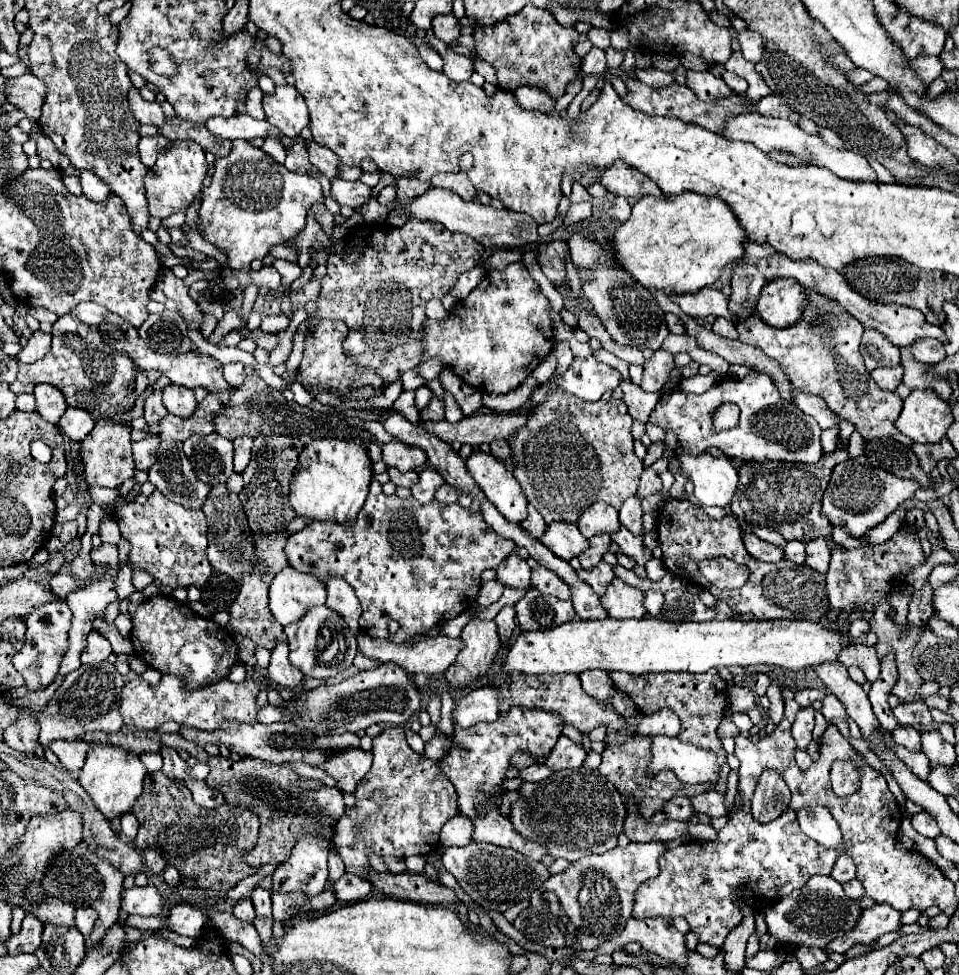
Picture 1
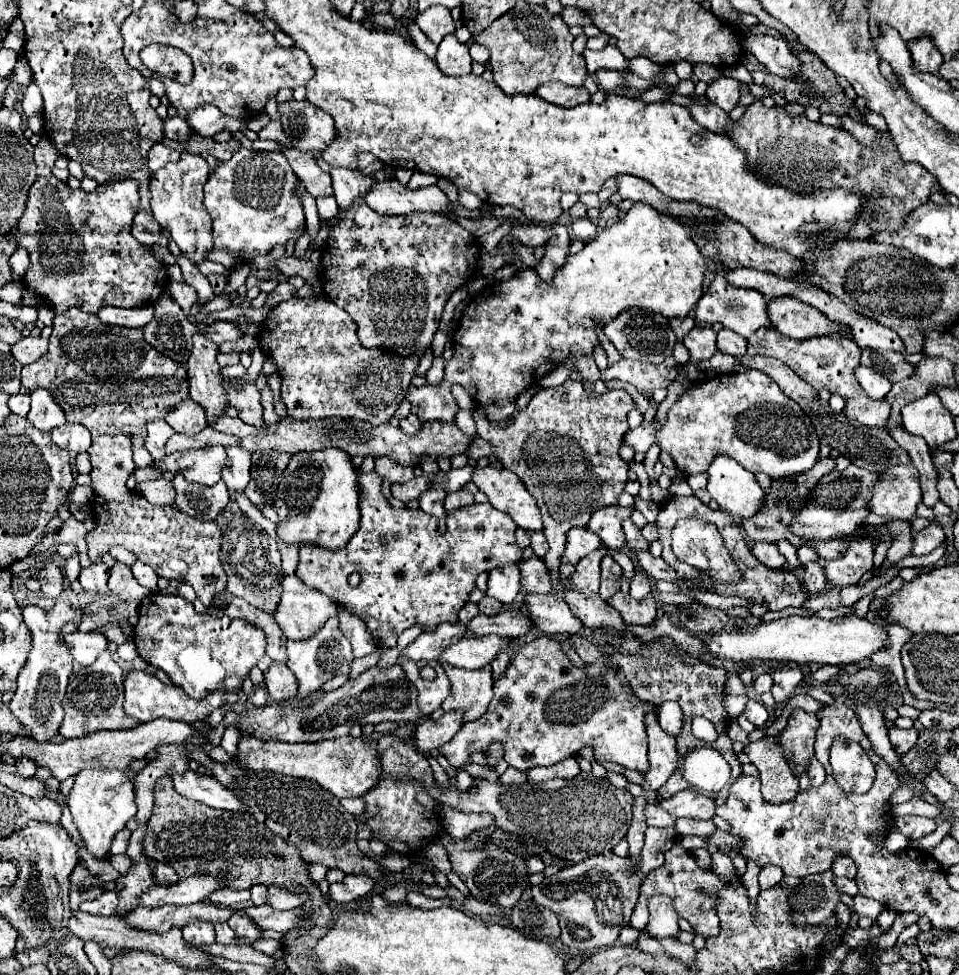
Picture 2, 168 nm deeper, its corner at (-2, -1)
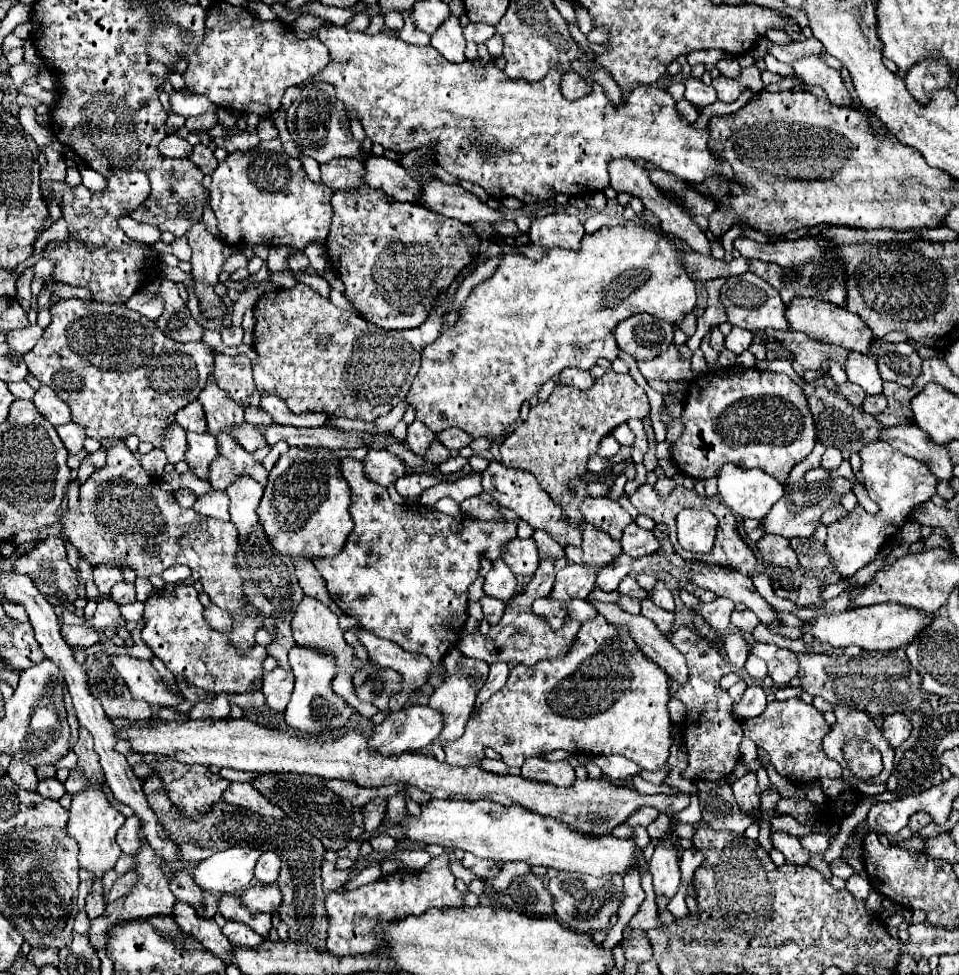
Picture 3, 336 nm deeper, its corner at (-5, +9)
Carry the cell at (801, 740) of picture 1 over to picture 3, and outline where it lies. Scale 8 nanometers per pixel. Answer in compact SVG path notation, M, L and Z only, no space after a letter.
M801 699L773 701L767 705L763 715L741 721L741 727L743 735L751 739L757 745L757 749L769 757L769 763L773 763L775 771L787 777L797 787L807 785L811 781L819 781L823 777L839 779L843 773L841 765L829 759L821 749L821 741L831 727L813 705L807 705Z

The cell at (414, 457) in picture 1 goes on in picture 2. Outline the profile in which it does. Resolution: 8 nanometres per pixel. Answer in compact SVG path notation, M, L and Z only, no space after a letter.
M376 457L376 473L380 473L382 477L388 477L394 483L404 483L410 481L414 477L414 467L412 465L400 465L388 457Z

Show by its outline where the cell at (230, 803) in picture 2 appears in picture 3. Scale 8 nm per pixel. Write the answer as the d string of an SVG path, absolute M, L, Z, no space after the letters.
M231 783L231 787L223 793L225 801L231 805L239 805L243 809L249 809L253 813L259 813L263 817L271 819L285 819L285 813L281 807L269 803L251 783Z

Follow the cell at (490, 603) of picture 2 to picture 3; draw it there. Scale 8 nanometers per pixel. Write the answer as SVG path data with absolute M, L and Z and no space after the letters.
M483 597L481 599L481 607L483 607L483 615L485 619L489 621L489 625L497 625L503 617L503 611L505 611L505 603L499 601L499 599L493 599L493 597Z

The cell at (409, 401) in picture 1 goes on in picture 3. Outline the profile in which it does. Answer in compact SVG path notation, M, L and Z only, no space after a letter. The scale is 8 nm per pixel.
M417 419L409 425L407 429L407 447L415 453L415 455L425 455L427 449L431 447L431 443L435 441L435 433L427 427L423 427L423 423L419 423Z

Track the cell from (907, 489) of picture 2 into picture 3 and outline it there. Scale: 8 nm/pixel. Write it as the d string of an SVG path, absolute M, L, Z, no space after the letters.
M875 441L859 451L863 485L869 497L879 505L877 513L867 513L859 503L843 519L827 525L827 549L833 561L833 571L843 577L853 577L863 565L871 563L881 547L893 539L903 523L911 519L911 513L917 505L929 501L937 493L937 479L929 467L905 453L893 449L885 441Z

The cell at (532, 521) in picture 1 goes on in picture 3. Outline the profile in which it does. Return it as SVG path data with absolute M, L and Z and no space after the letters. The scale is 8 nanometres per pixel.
M535 531L533 539L537 543L537 551L539 551L539 559L563 559L565 551L559 543L555 543L545 531Z

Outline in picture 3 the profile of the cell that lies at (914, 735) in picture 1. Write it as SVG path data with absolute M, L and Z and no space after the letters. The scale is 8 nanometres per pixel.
M887 715L883 723L883 737L889 747L897 747L911 733L911 723L905 715Z

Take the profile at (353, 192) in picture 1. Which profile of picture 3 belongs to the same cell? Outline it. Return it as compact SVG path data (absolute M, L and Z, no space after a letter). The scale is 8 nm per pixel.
M435 179L435 183L423 183L423 205L435 213L459 219L461 223L493 223L503 219L501 209L491 209L471 191L459 185L447 185L439 179Z

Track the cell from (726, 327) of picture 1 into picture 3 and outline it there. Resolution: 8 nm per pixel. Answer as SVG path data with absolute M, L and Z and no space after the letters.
M733 327L731 333L725 337L725 347L735 355L749 349L751 343L753 343L753 333L747 329L741 329L741 327Z

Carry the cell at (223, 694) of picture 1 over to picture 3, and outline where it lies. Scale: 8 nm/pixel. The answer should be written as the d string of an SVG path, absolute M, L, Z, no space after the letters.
M109 655L109 661L125 679L135 699L143 699L157 707L181 703L181 699L175 693L171 693L171 689L163 683L151 661L141 661L131 655Z

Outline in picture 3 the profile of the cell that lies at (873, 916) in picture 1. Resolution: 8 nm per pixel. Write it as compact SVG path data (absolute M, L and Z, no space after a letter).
M851 875L845 883L847 883L845 889L849 893L853 893L857 899L867 899L867 895L871 891L871 883L869 883L867 877L863 877L863 875Z

